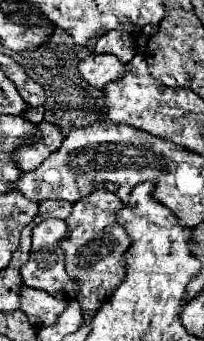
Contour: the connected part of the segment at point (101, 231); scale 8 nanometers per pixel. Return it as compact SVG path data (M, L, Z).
M98 189L80 201L74 203L74 209L70 217L66 219L70 233L68 239L62 241L62 249L66 253L66 271L70 277L74 277L80 285L80 291L76 295L80 307L82 307L82 317L92 319L100 307L100 303L110 295L110 291L120 285L124 277L124 253L130 245L130 237L126 231L116 223L114 211L122 207L122 201L106 191Z

